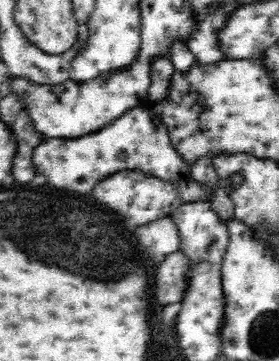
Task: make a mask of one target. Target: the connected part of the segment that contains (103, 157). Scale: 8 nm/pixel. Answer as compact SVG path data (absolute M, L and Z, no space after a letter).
M144 103L127 110L125 114L91 134L69 139L45 139L34 150L32 158L39 174L47 178L47 184L57 189L89 192L100 180L117 171L131 169L155 175L171 183L183 203L211 202L213 198L213 188L193 178L191 165L173 145L168 126L163 119L157 113L149 111Z

